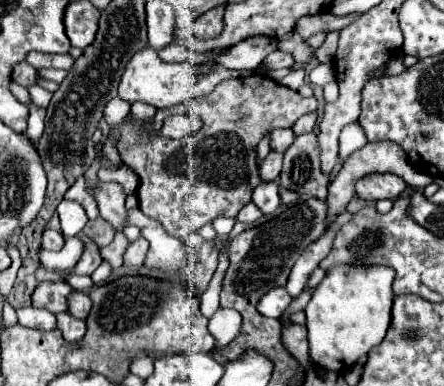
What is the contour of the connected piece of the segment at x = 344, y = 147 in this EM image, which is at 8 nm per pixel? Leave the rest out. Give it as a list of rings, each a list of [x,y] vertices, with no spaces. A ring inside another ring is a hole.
[[[351,122],[349,126],[345,126],[345,130],[341,130],[341,138],[339,138],[339,160],[345,162],[351,152],[359,150],[365,144],[367,144],[367,138],[365,138],[365,132],[361,130],[361,124],[359,122]]]

